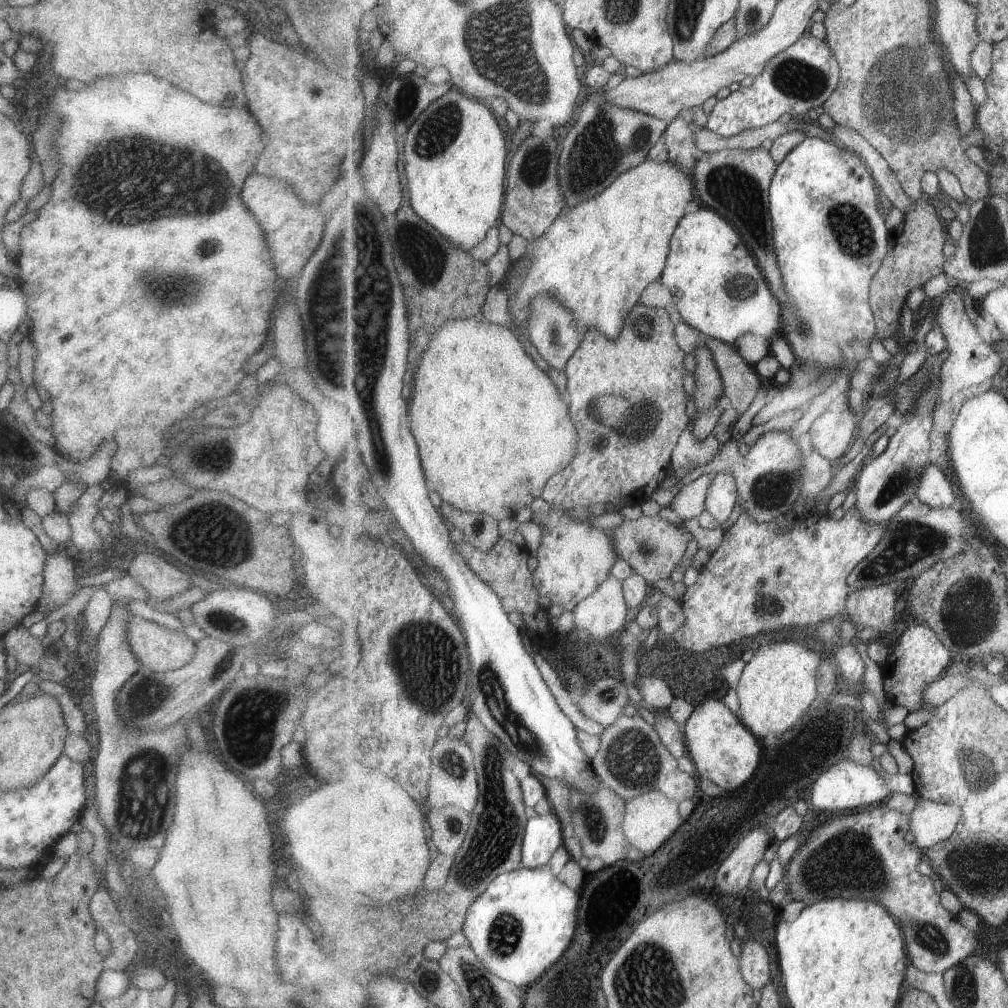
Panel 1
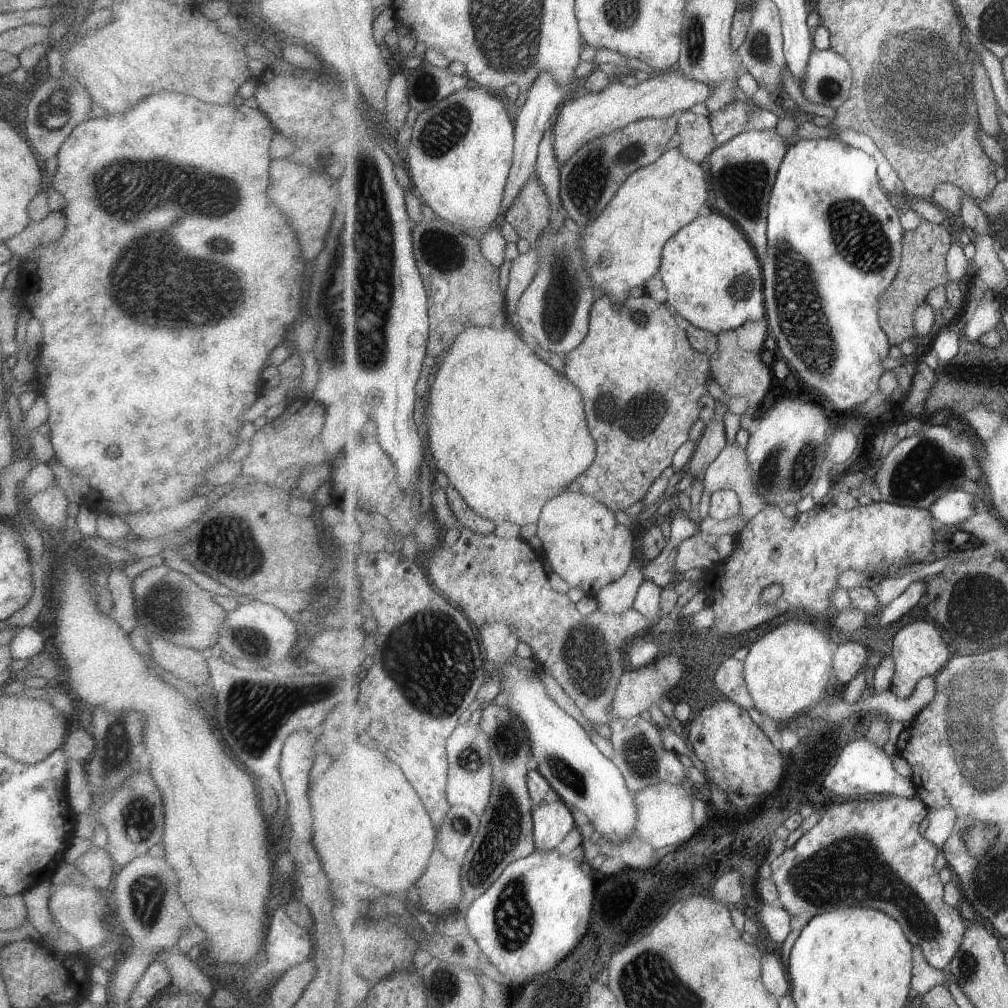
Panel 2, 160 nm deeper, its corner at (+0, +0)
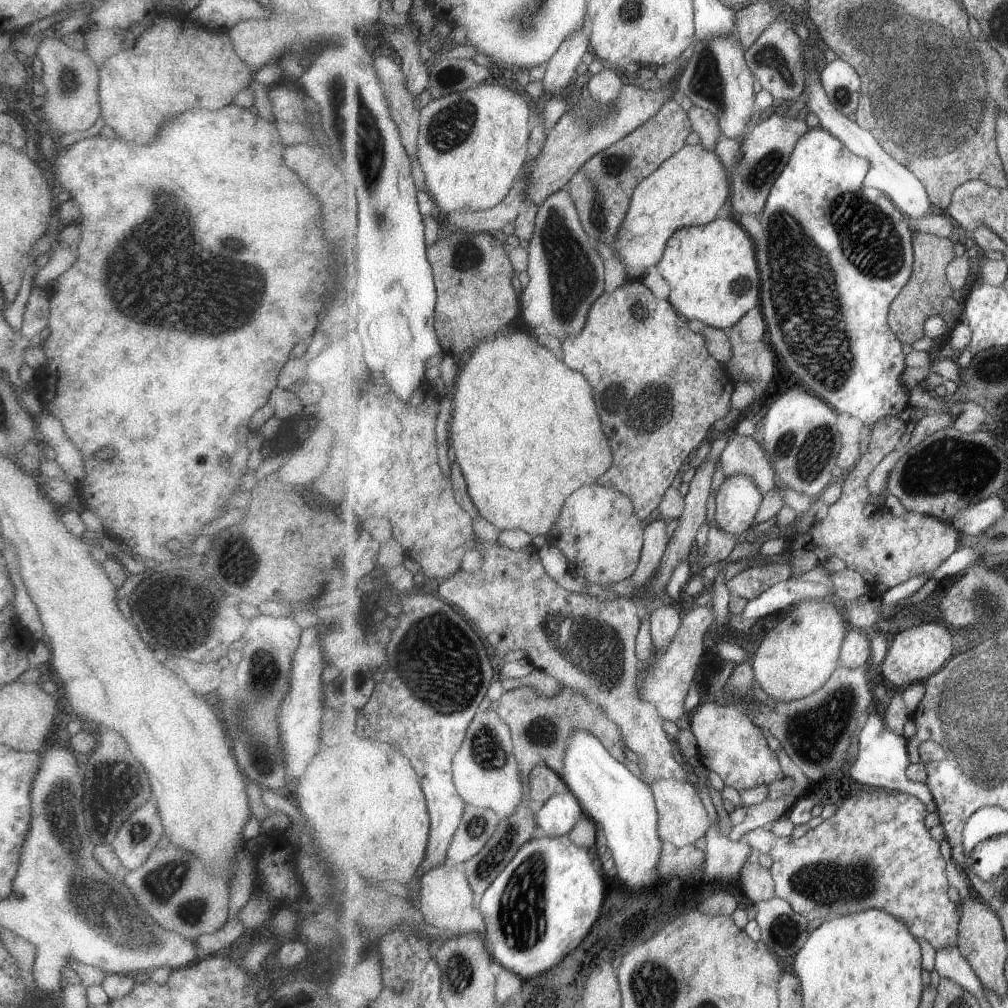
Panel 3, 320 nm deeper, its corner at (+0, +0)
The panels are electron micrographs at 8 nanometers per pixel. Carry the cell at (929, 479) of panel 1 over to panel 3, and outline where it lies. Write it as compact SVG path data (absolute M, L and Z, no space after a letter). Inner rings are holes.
M991 496L968 509L960 510L953 524L963 533L981 536L988 528L999 523L1005 512L1005 502L999 496Z

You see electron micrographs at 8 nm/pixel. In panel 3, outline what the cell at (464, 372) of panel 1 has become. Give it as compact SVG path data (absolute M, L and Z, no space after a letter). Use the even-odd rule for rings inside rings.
M509 329L495 338L483 340L459 370L455 382L456 392L452 396L451 402L454 413L450 433L455 450L455 461L459 463L460 469L465 475L471 500L479 509L481 516L501 531L511 528L525 531L533 538L547 536L551 528L557 524L557 520L561 518L563 504L569 496L585 485L597 483L601 476L611 468L614 461L614 450L611 450L609 438L603 432L601 415L597 410L597 398L592 383L589 382L585 374L567 366L567 363L552 350L541 345L537 335L527 334L527 332L512 332Z

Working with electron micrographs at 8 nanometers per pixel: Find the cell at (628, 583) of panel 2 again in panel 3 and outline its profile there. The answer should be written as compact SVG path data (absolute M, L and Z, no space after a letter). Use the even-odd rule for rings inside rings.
M657 519L646 524L641 560L635 574L630 578L636 585L634 590L656 575L670 541L667 534L668 523L665 519Z

